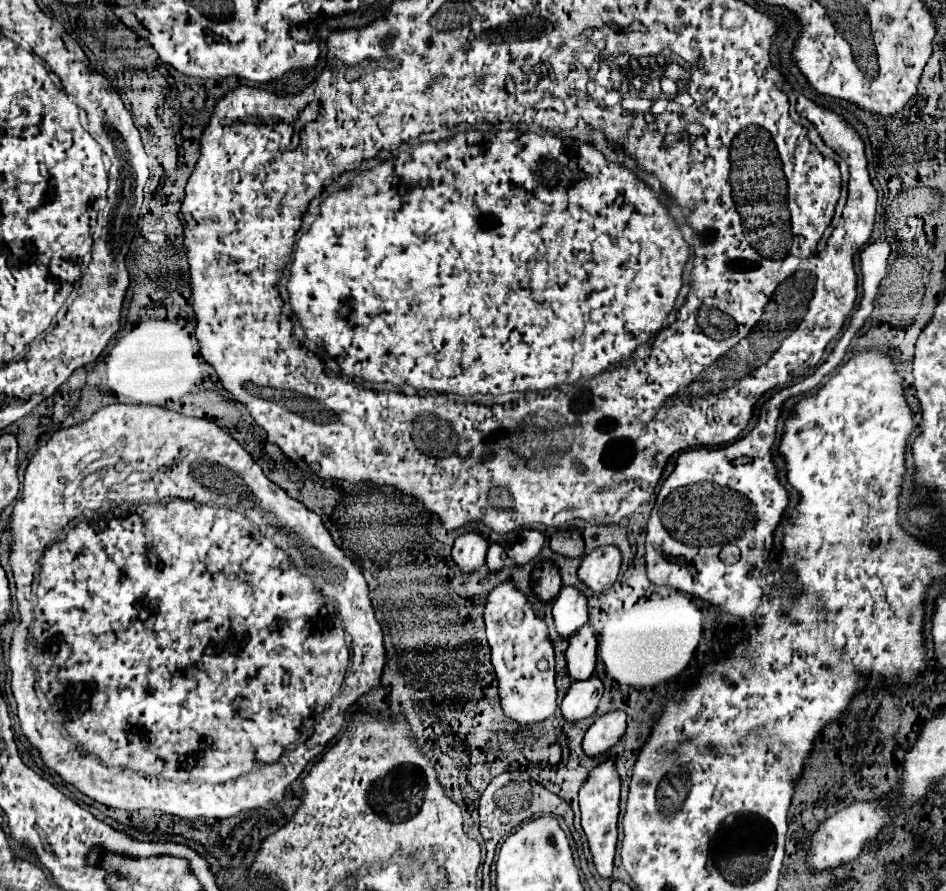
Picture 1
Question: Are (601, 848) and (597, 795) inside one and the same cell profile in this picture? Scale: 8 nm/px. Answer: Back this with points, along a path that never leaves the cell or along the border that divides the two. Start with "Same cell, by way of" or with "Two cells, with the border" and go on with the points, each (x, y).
Same cell, by way of (597, 848)

